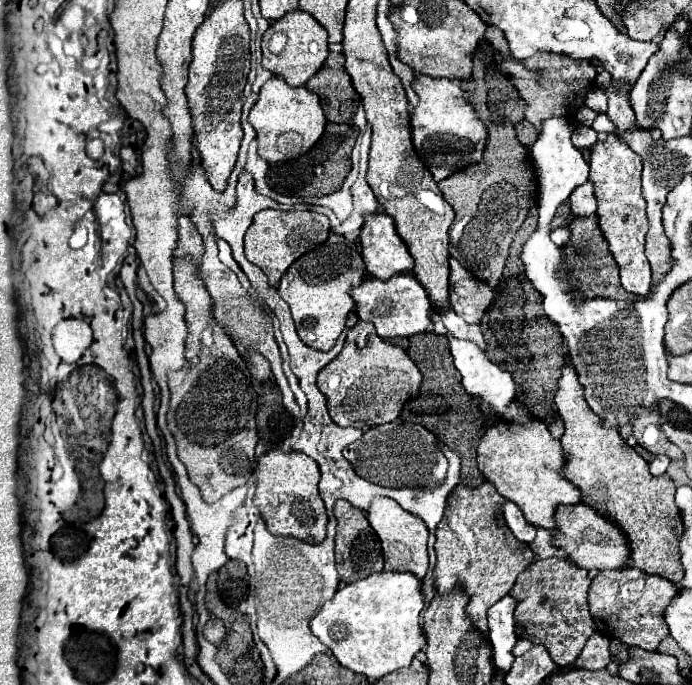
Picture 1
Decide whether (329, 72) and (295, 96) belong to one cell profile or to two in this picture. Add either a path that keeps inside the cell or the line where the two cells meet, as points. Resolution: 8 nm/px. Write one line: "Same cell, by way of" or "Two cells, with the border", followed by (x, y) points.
Two cells, with the border (305, 86), (306, 89), (309, 89), (312, 93), (315, 93), (320, 98), (320, 105), (324, 110), (324, 117), (326, 118), (327, 122)

